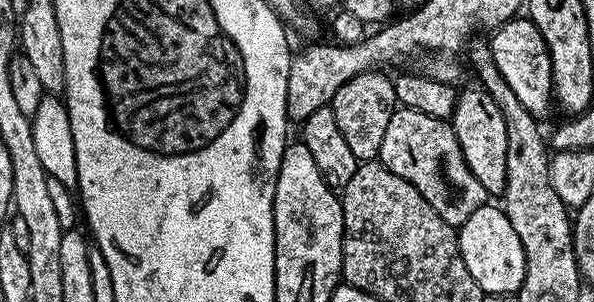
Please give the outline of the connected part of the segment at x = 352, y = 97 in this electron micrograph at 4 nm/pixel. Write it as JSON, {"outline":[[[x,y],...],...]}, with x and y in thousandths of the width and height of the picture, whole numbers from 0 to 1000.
{"outline":[[[636,228],[618,232],[574,278],[554,348],[561,384],[567,384],[567,424],[574,424],[574,450],[581,450],[603,536],[633,533],[648,464],[648,437],[655,427],[655,397],[668,361],[663,268],[650,258]]]}

